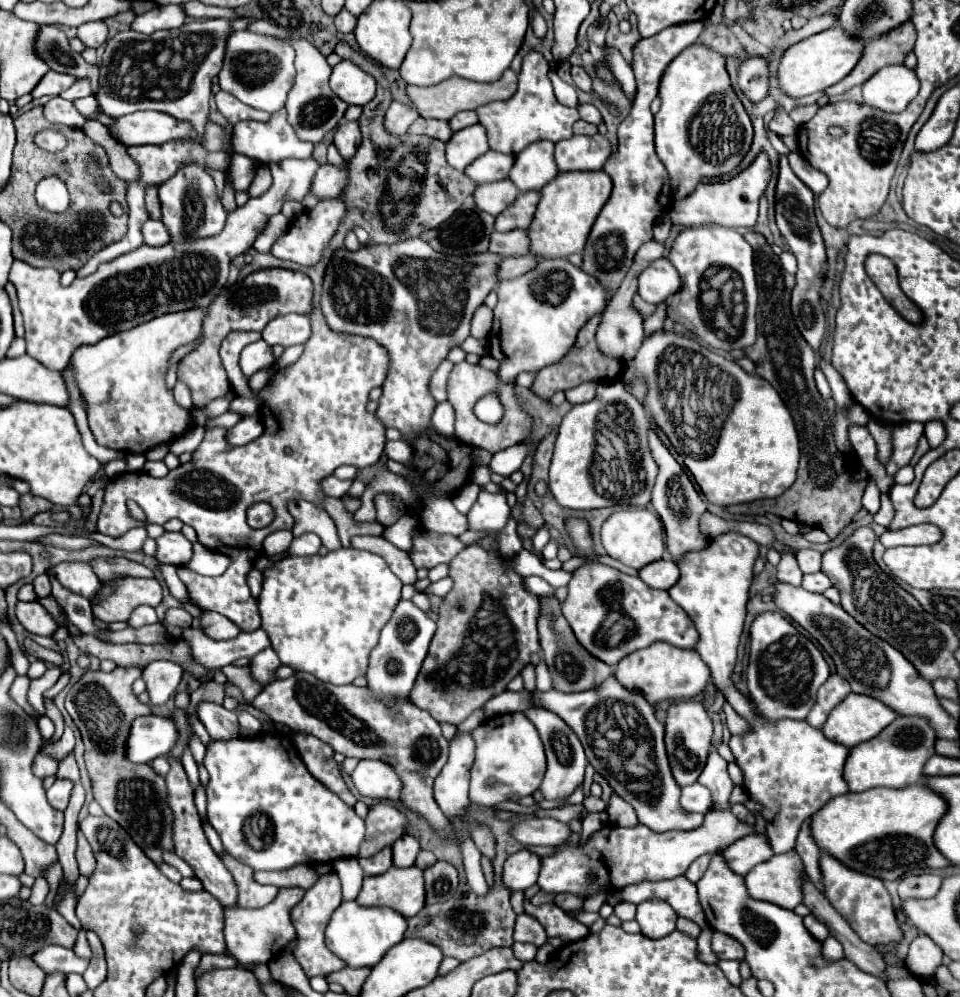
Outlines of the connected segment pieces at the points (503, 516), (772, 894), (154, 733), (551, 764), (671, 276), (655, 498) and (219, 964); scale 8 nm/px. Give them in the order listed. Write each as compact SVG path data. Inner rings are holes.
M481 490L477 502L469 510L469 530L489 530L497 532L507 524L511 508L507 504L507 492L499 490L495 494Z
M793 850L785 854L775 854L771 860L755 866L745 876L745 884L753 898L793 910L797 904L803 902L805 878L807 872L803 860Z
M141 716L133 722L127 740L127 758L131 762L151 762L173 750L179 730L173 718L167 716Z
M529 708L525 714L535 724L535 728L539 730L539 736L541 736L541 740L545 744L547 772L545 772L545 778L543 778L543 782L539 786L543 798L545 800L561 800L561 798L571 796L573 790L583 784L585 766L587 766L587 756L583 752L583 746L581 746L579 738L575 736L575 732L571 732L571 728L557 714L545 712L541 708Z
M659 258L653 260L643 274L639 274L639 296L645 302L661 304L667 296L671 296L671 292L679 290L679 284L679 274L669 258Z
M649 428L649 448L651 448L651 456L655 458L655 462L659 466L659 474L657 474L657 480L653 486L653 494L651 494L651 504L665 524L667 550L671 552L673 560L679 562L681 556L685 556L687 552L697 552L701 548L707 548L709 540L699 532L699 518L703 516L703 512L707 508L705 508L699 492L693 488L689 476L681 468L681 464L671 456L671 452L661 442L657 432L653 432L653 428Z
M203 954L199 966L195 968L195 978L199 978L203 972L215 970L215 968L231 968L235 966L237 960L233 956L225 956L225 954Z

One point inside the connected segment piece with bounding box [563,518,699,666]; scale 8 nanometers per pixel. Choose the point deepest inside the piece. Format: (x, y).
(594, 591)

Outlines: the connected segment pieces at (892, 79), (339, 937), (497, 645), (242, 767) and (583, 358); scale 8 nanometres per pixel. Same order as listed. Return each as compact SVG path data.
M893 64L875 72L863 84L865 104L885 112L901 112L917 96L919 80L915 70L905 64Z
M343 902L331 916L327 926L327 946L347 962L351 968L373 968L383 954L405 938L407 918L387 906L359 906L357 902Z
M479 544L467 546L449 562L449 578L453 580L453 588L439 606L437 630L411 692L411 702L415 702L417 708L429 712L437 722L461 724L489 698L501 694L507 684L531 662L531 654L541 650L537 634L541 604L535 594L525 590L523 576L505 566L501 554L491 552Z
M261 734L257 738L233 738L207 746L205 768L211 776L207 786L207 816L225 850L253 870L287 870L295 864L325 864L339 858L355 858L365 838L365 824L339 796L317 782L303 766L293 742L285 734Z
M599 314L599 316L593 316L593 318L581 328L581 332L579 332L579 336L577 336L577 344L575 344L575 348L569 352L569 356L563 360L563 366L561 366L561 362L559 362L559 364L553 364L553 366L543 368L543 370L537 374L535 382L531 384L531 392L533 392L537 398L541 398L543 402L549 402L555 392L559 392L559 390L565 392L565 390L575 388L575 386L579 386L579 384L583 384L583 382L613 382L613 380L619 380L619 376L623 374L623 366L621 366L623 362L621 362L621 360L615 360L613 356L605 356L605 354L599 350L599 346L597 346L595 332L597 332L597 328L599 328L599 320L601 320L601 314Z

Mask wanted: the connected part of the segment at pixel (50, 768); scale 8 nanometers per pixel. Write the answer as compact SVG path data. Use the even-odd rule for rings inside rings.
M39 752L39 756L35 756L35 760L33 760L33 774L37 778L55 776L57 774L57 760L47 756L45 752Z

